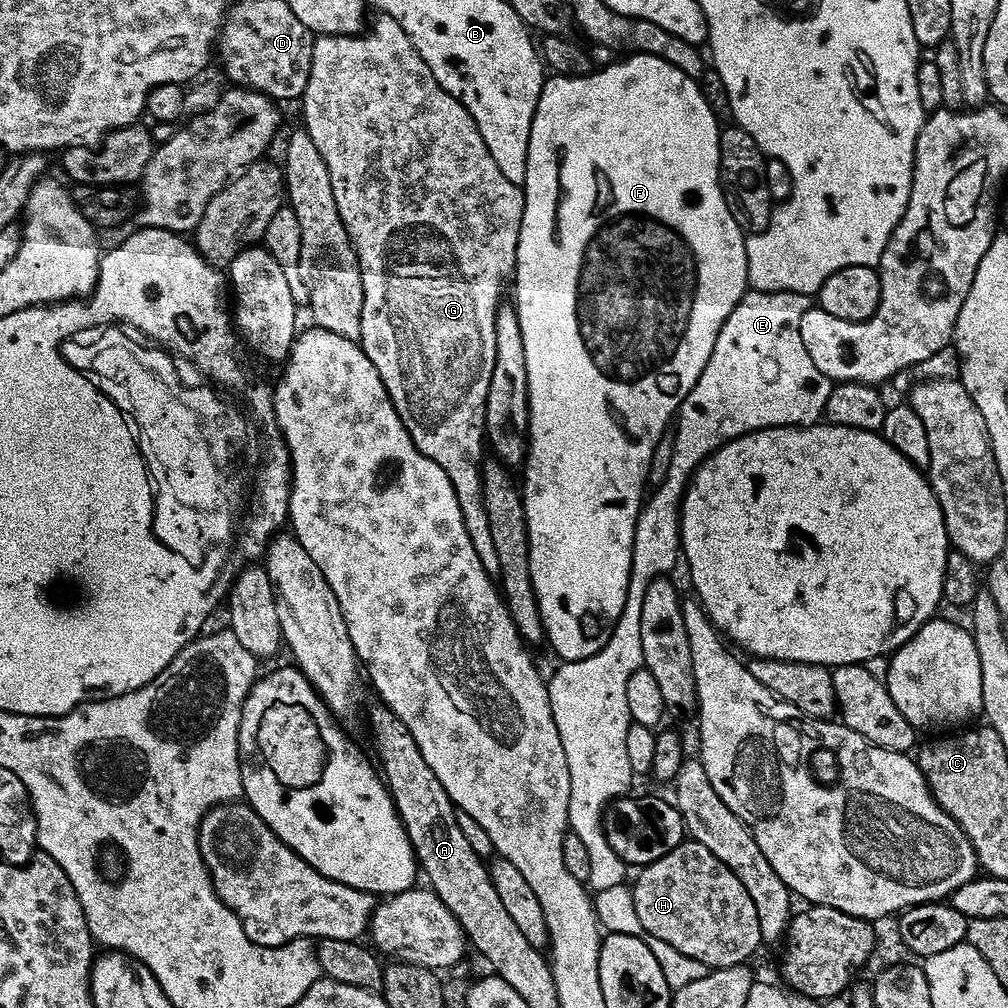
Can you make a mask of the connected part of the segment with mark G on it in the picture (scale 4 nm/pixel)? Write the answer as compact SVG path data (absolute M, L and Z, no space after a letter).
M383 14L377 17L372 29L370 24L363 34L316 36L310 66L310 82L306 82L306 90L302 97L302 105L304 104L302 128L310 134L314 146L318 146L322 162L326 162L326 171L330 174L330 187L334 189L334 202L338 202L338 214L342 214L346 234L350 234L350 242L360 263L362 330L359 346L366 354L366 358L374 362L374 370L378 370L378 378L382 378L382 386L386 386L386 394L390 394L390 402L394 410L398 410L398 418L402 418L402 426L406 426L416 449L438 466L442 466L442 470L446 470L446 478L450 478L450 486L454 486L454 495L458 497L458 507L462 509L462 522L466 522L466 534L470 534L470 542L474 542L478 562L482 562L489 576L496 578L500 575L498 554L494 550L490 522L486 518L486 506L482 502L480 466L485 455L483 452L486 452L484 435L486 394L490 390L490 374L494 371L494 318L496 307L502 302L500 291L503 290L507 280L509 283L510 277L516 270L516 251L524 213L524 189L521 185L510 182L510 178L506 178L506 174L498 170L498 162L490 158L490 150L486 150L486 142L482 142L482 134L474 118L470 118L462 102L458 102L453 96L446 94L442 86L438 86L438 78L434 78L434 74L430 74L430 66L422 62L422 54L414 50L414 42L410 42L406 30L402 30L402 26L394 18Z

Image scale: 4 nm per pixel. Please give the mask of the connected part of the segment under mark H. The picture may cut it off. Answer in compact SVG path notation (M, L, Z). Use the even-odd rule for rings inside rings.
M686 838L670 854L662 854L654 862L643 865L639 869L636 881L631 881L632 901L634 910L638 914L638 922L654 938L662 938L662 942L670 942L678 954L686 954L686 958L694 958L702 962L709 970L725 968L751 961L756 947L761 947L760 931L758 930L758 913L754 910L754 902L750 894L746 894L746 886L730 874L706 846L698 841Z

